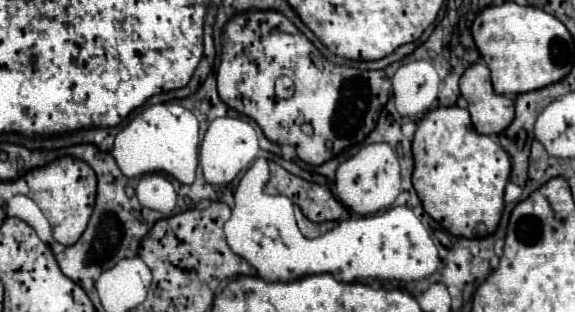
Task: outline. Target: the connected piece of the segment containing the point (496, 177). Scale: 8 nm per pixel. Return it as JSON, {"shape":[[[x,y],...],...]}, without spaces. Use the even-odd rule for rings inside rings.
{"shape":[[[436,107],[420,121],[412,141],[412,183],[424,211],[456,237],[482,239],[496,231],[504,211],[504,187],[510,181],[510,157],[488,135],[480,135],[462,107]]]}

